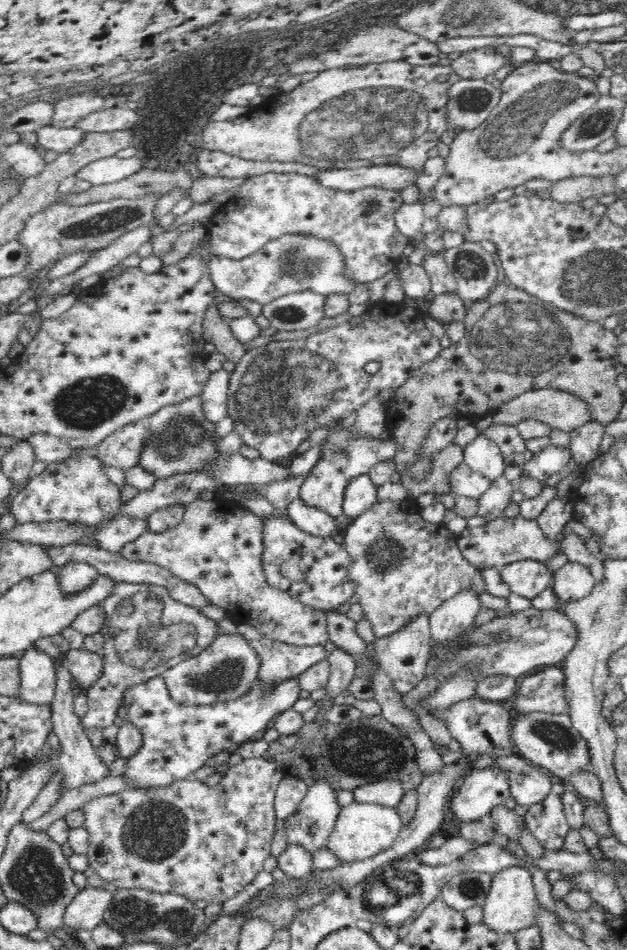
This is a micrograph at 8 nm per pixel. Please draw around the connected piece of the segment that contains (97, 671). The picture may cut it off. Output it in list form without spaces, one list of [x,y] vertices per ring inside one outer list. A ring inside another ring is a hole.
[[[84,648],[70,649],[64,657],[76,690],[86,694],[94,681],[102,674],[104,661],[101,653]]]

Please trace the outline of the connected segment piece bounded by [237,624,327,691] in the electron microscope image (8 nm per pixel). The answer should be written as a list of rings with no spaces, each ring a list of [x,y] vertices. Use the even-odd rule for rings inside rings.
[[[237,624],[240,633],[259,654],[261,665],[258,680],[271,691],[280,681],[298,677],[308,668],[327,658],[324,645],[298,646],[265,637],[253,626]]]

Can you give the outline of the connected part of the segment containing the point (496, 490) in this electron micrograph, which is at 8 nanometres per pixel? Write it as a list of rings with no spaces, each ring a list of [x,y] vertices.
[[[504,474],[498,480],[494,480],[488,490],[477,500],[476,516],[486,521],[494,521],[503,517],[504,510],[511,502],[513,488],[514,486],[509,483]]]

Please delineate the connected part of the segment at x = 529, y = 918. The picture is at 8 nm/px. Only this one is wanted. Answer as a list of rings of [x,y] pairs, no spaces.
[[[512,866],[494,874],[483,909],[482,922],[496,932],[515,933],[517,930],[536,924],[538,901],[536,901],[532,872],[524,867]]]

